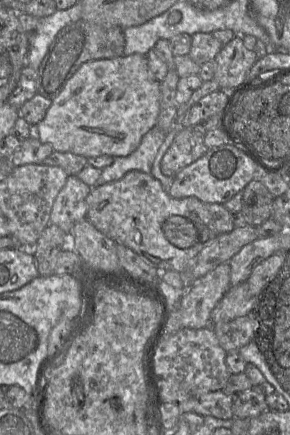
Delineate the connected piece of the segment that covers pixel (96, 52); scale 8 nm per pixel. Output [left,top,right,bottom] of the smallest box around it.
[36,19,125,100]

